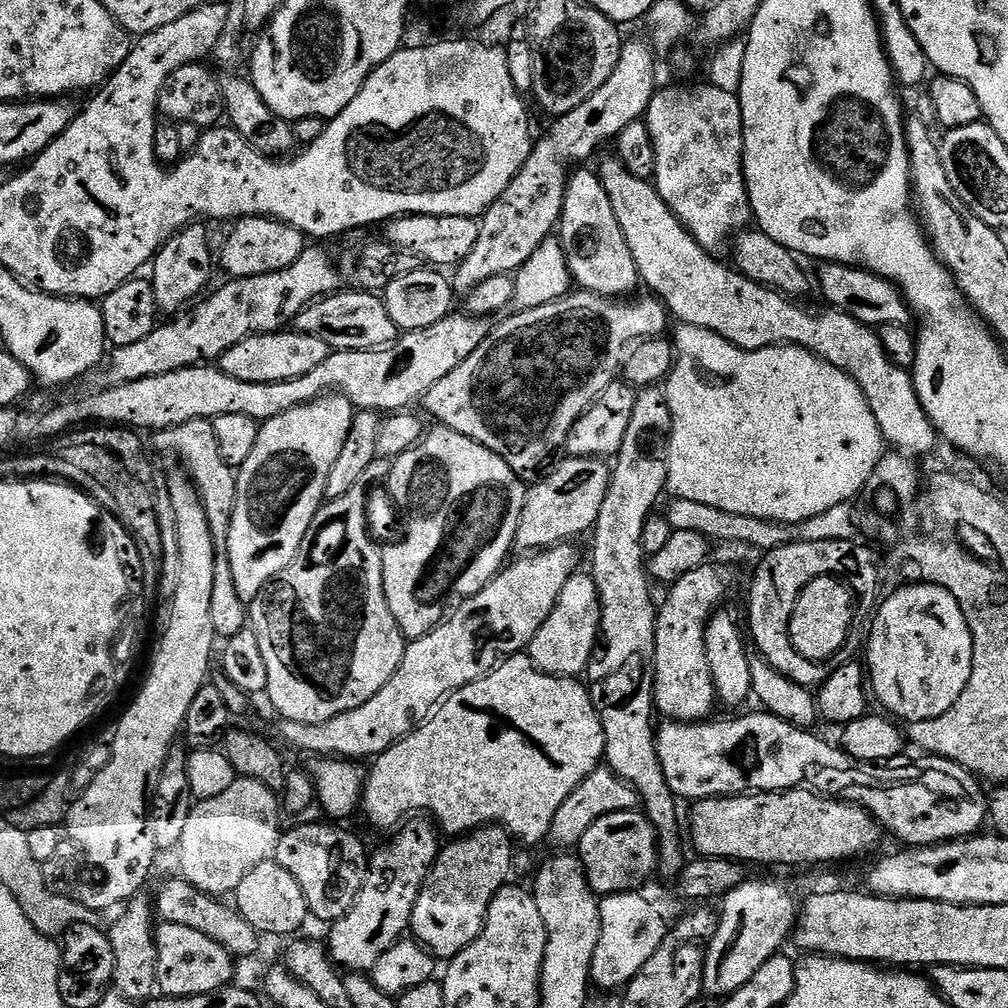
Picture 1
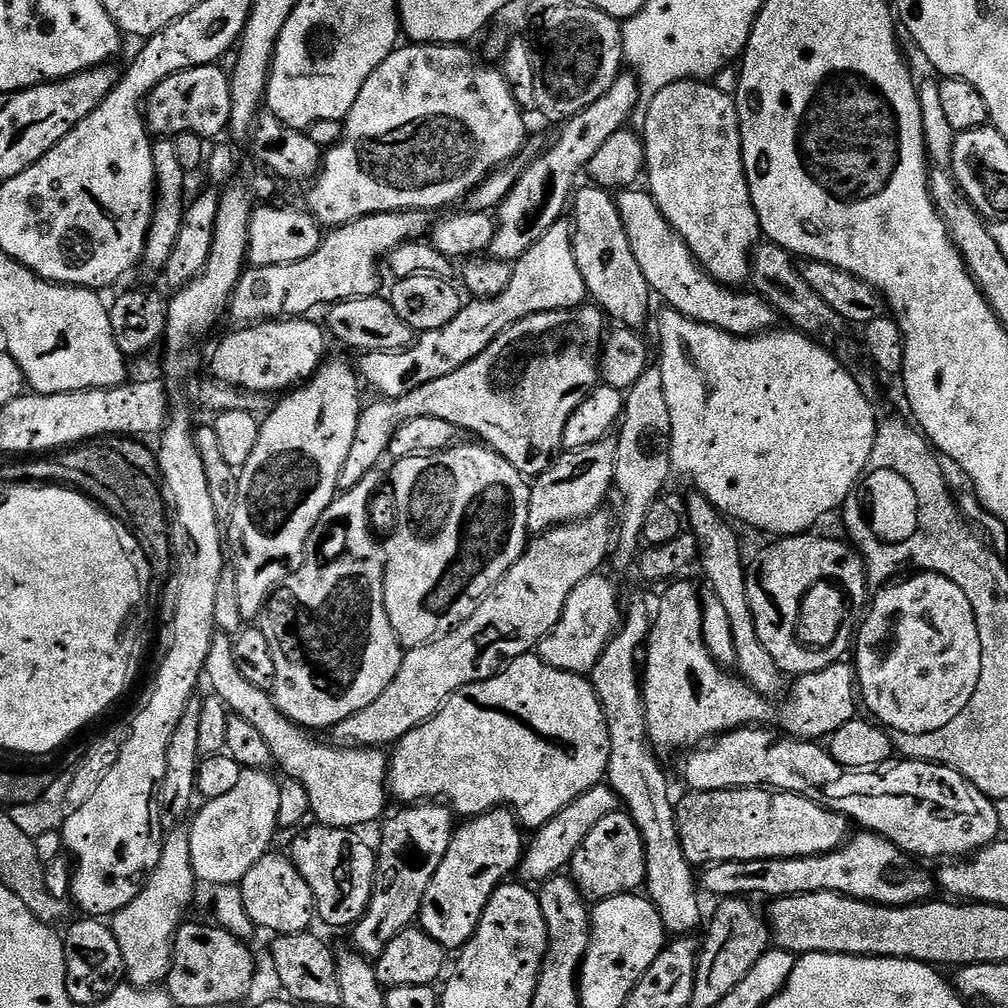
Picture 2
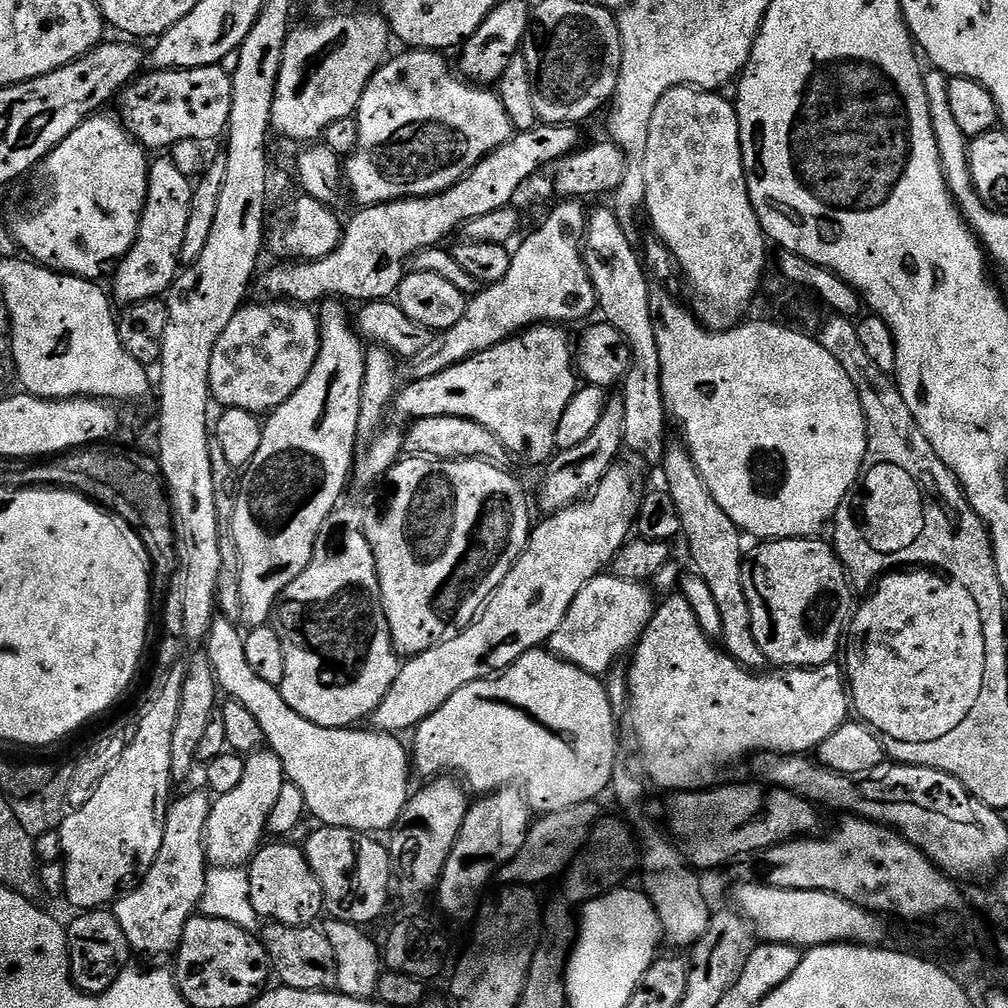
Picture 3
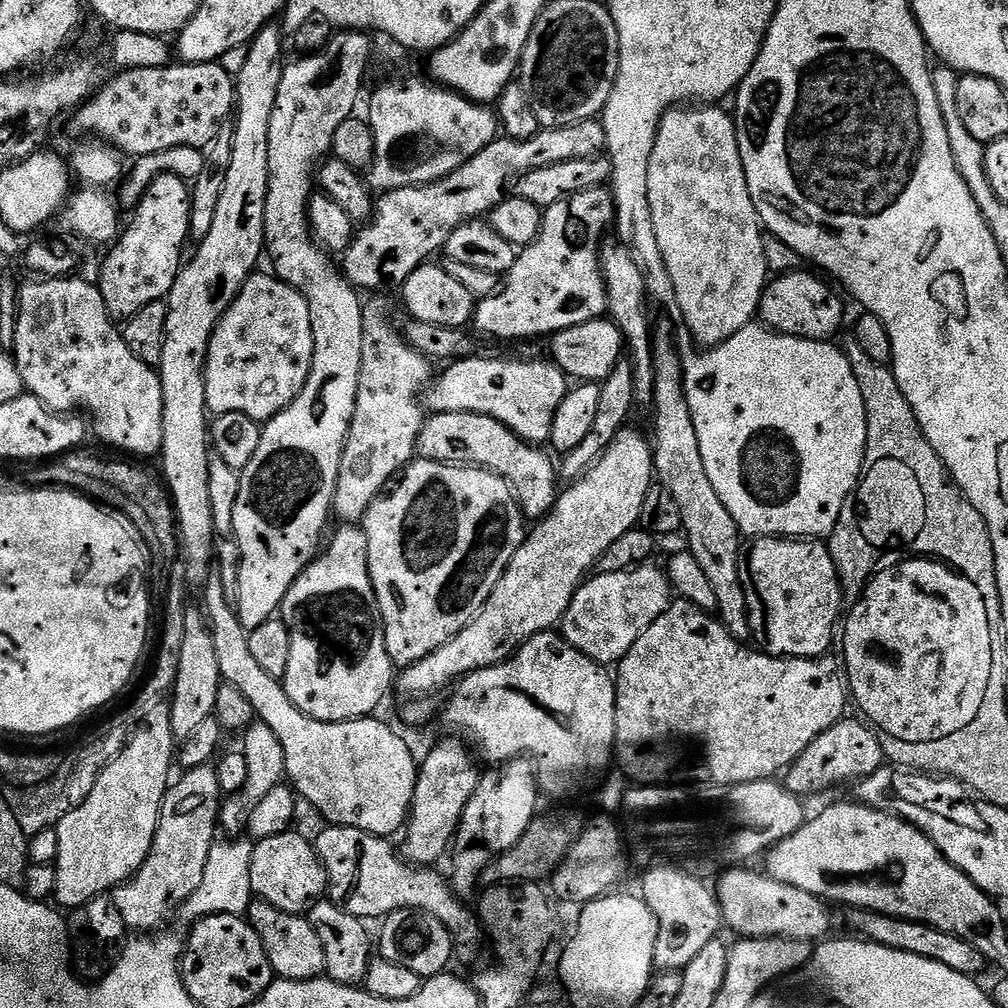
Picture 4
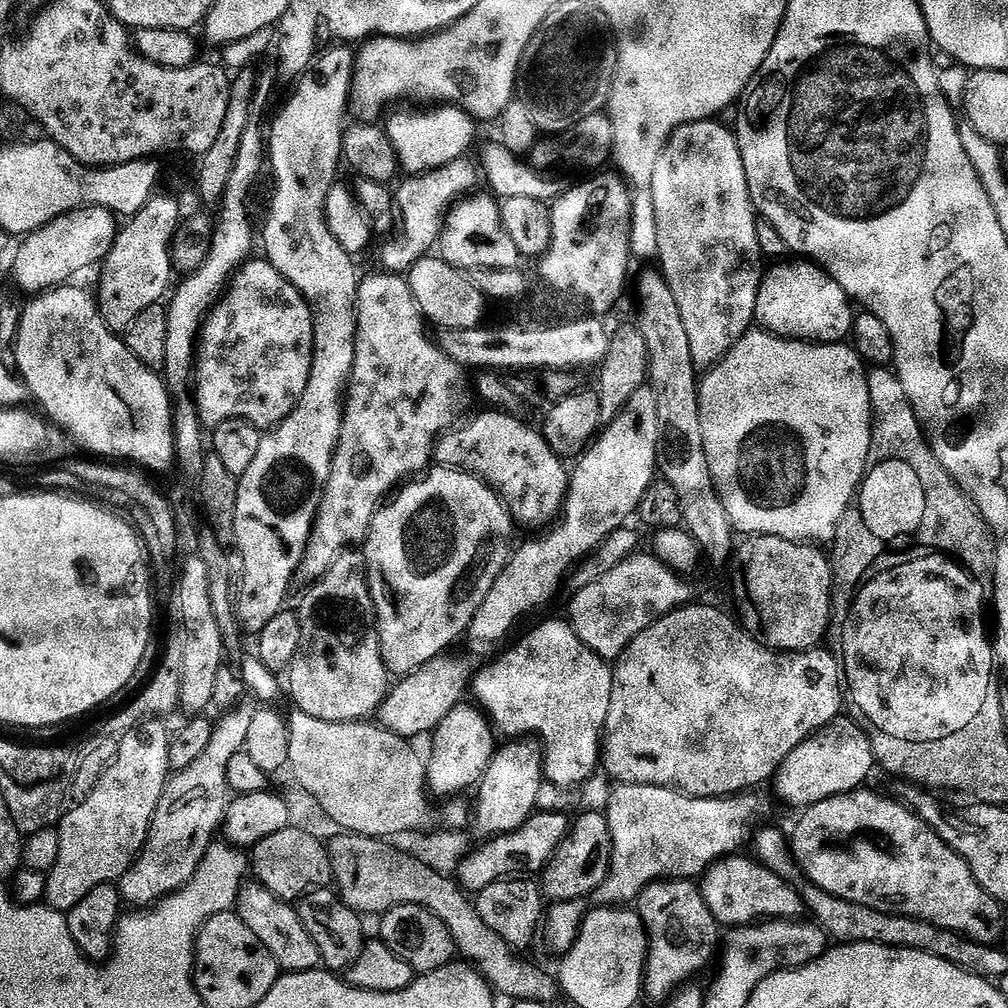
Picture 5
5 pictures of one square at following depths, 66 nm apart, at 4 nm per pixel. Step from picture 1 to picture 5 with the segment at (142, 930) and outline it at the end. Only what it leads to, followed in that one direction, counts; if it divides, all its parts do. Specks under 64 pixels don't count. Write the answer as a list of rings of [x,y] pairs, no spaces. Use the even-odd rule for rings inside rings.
[[[246,704],[225,713],[221,721],[215,723],[213,737],[201,757],[169,779],[151,820],[143,850],[137,853],[130,870],[118,881],[120,897],[127,905],[151,907],[170,893],[184,888],[196,874],[202,858],[223,827],[230,803],[227,767],[235,754],[245,751],[253,714],[254,710]]]

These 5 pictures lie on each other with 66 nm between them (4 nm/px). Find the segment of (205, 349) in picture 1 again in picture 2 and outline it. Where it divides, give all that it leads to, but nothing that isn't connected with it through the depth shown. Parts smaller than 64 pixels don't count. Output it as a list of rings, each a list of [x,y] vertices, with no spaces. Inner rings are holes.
[[[424,210],[370,214],[331,229],[321,239],[318,250],[310,258],[302,258],[302,262],[249,267],[232,291],[230,316],[244,326],[281,318],[304,318],[311,308],[323,309],[342,300],[377,295],[381,291],[382,261],[406,241],[421,239],[430,228],[428,216]]]

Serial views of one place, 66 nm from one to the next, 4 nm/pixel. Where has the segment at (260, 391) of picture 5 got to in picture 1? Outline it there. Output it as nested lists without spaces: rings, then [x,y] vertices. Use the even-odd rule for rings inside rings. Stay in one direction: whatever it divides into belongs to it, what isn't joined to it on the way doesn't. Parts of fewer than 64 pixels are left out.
[[[281,330],[238,342],[238,346],[226,350],[226,354],[220,357],[218,366],[230,374],[230,378],[242,378],[242,382],[282,382],[286,378],[302,378],[302,374],[310,374],[318,362],[327,358],[329,351],[328,344],[322,342],[322,338],[295,330]]]

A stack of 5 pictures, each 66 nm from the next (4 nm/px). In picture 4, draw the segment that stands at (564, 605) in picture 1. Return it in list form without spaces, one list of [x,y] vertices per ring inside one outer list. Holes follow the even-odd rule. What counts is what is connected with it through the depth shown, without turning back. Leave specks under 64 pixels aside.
[[[637,566],[618,574],[596,574],[585,579],[574,594],[558,628],[564,640],[605,666],[619,665],[642,634],[674,602],[667,575],[652,566]]]

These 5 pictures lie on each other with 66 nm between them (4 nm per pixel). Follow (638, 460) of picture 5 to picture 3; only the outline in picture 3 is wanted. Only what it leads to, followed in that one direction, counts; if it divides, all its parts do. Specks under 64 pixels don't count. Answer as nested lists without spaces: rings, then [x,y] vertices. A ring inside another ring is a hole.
[[[617,462],[583,500],[576,501],[569,508],[545,515],[544,521],[541,524],[539,521],[533,527],[524,553],[514,562],[514,566],[485,602],[480,613],[465,628],[441,640],[430,650],[407,657],[401,663],[398,678],[394,678],[390,690],[386,690],[386,698],[382,698],[382,702],[370,717],[371,727],[378,732],[407,733],[415,729],[421,720],[434,714],[434,710],[443,706],[450,694],[462,690],[462,686],[475,680],[483,680],[489,673],[499,674],[515,660],[522,658],[522,654],[532,648],[547,645],[554,630],[558,630],[562,618],[566,618],[574,598],[578,598],[582,586],[601,575],[611,565],[620,547],[629,539],[636,516],[640,513],[641,499],[642,492],[641,489],[636,489],[635,474],[623,462]]]

